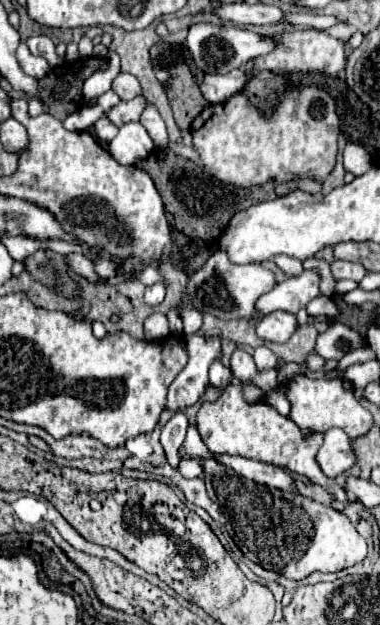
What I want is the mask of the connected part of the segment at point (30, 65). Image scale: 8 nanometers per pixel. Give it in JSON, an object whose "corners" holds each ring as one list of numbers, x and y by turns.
{"corners":[[21,43,19,49,17,49,17,61,19,61,19,65,23,67,23,71,25,71,27,75,35,77,35,79,41,79,41,77,47,75,47,71,51,69,43,57,31,55,31,51,27,49,25,43]]}

